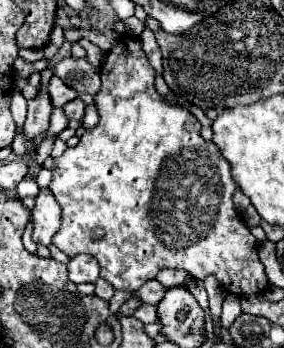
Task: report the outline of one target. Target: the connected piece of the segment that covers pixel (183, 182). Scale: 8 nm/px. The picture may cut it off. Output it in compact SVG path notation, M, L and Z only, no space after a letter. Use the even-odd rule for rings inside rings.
M124 36L120 40L120 50L116 50L116 46L108 52L106 62L100 70L100 78L102 78L102 88L98 92L96 100L96 110L100 114L100 122L98 126L94 126L92 130L86 130L84 136L80 138L80 142L74 148L68 148L60 158L56 158L58 168L52 170L52 184L50 184L50 192L54 194L56 202L62 208L62 228L56 234L56 240L52 242L58 250L62 250L66 256L76 256L82 252L92 254L102 272L100 278L104 278L108 284L114 286L114 290L138 290L144 282L152 280L156 276L158 270L162 268L180 268L186 270L194 280L204 280L206 276L214 276L228 292L236 294L236 296L252 296L252 294L260 294L268 288L268 278L264 274L264 266L258 258L259 245L256 238L250 234L250 230L244 226L242 218L236 214L236 208L232 204L232 194L238 190L236 182L232 180L232 172L230 172L230 164L220 156L216 146L202 146L208 144L200 138L200 122L182 106L168 106L162 96L156 92L154 88L154 70L142 50L140 40ZM94 228L102 228L106 232L106 236L100 242L90 242L90 234Z

